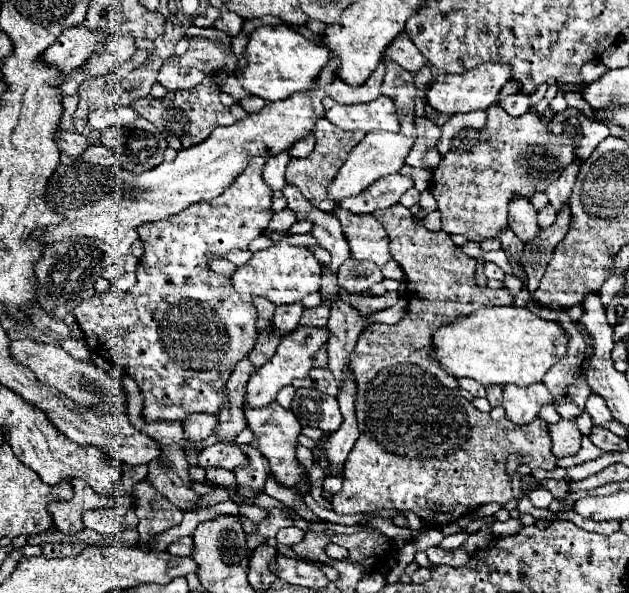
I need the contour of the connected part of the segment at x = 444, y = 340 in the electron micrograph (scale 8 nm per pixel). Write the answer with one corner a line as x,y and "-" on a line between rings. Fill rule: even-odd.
479,308
469,316
443,324
431,338
433,358
455,378
471,378
483,386
529,386
541,382
547,370
567,352
567,338
557,322
545,322
527,308

